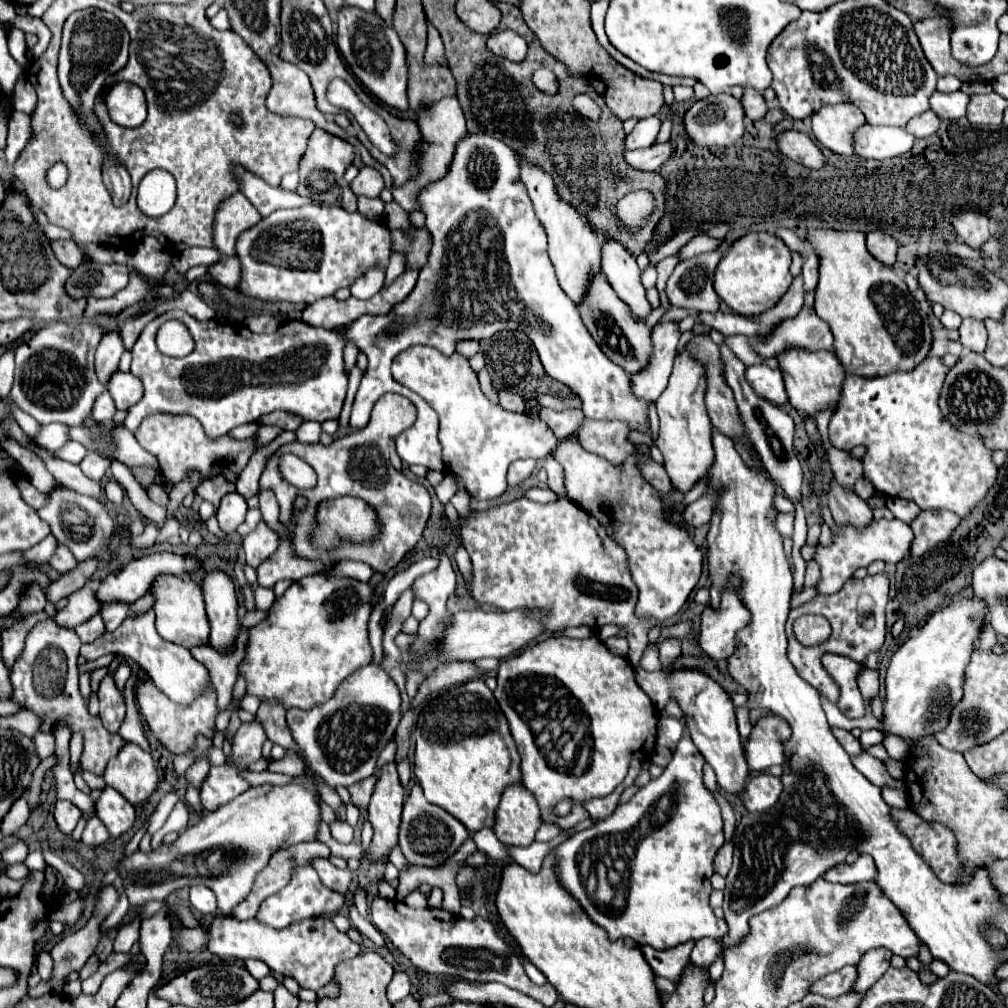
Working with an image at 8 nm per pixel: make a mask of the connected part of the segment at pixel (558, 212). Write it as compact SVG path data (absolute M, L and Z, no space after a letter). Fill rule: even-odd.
M520 158L520 176L528 188L536 216L546 228L548 254L556 268L558 282L562 290L578 304L582 300L582 294L586 292L586 278L590 278L590 270L600 268L600 238L594 232L594 226L588 222L588 218L582 216L576 206L570 206L566 200L560 198L556 184L548 172L534 166L526 158Z

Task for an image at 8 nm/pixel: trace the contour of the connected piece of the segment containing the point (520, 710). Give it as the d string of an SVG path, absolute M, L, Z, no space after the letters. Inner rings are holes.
M598 636L584 640L546 638L542 642L530 644L518 654L506 658L500 664L496 678L498 686L494 690L494 698L498 700L500 710L510 724L512 738L522 758L522 782L536 796L542 810L542 820L558 822L558 826L564 830L574 828L582 820L588 820L590 816L582 810L582 800L610 794L626 778L628 764L634 754L650 756L654 752L658 710L646 692L636 684L632 664L626 658L612 654ZM536 724L542 724L538 734L532 728ZM566 796L576 802L574 810L564 818L554 816L552 806Z

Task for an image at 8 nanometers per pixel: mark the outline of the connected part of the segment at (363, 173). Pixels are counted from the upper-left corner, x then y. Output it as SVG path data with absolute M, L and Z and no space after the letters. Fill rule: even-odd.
M364 166L360 170L360 174L350 182L350 190L356 196L372 196L372 198L376 198L382 188L384 188L382 176L378 174L378 170L368 168L368 166Z

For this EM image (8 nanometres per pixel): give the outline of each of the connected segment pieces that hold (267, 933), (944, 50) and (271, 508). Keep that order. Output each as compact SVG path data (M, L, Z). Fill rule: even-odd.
M216 916L210 922L210 948L212 954L220 958L240 958L240 960L262 960L268 968L280 976L292 976L302 988L320 990L332 980L336 966L360 954L360 944L352 942L346 934L338 932L330 918L306 918L306 922L296 922L294 926L274 930L260 924L256 918L246 922L238 918Z
M940 16L930 18L930 20L926 18L922 22L916 22L914 30L936 74L938 76L952 74L964 82L964 66L960 62L954 62L954 58L950 56L950 30L952 30L950 20L940 18Z
M262 490L260 492L260 512L262 512L262 518L266 520L266 524L272 530L284 534L284 528L278 522L278 508L276 508L276 500L274 500L274 492L272 490Z

